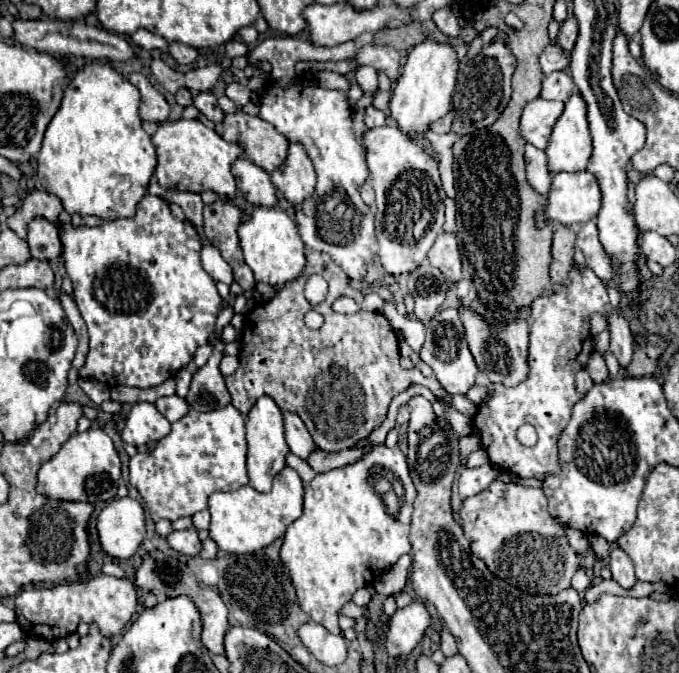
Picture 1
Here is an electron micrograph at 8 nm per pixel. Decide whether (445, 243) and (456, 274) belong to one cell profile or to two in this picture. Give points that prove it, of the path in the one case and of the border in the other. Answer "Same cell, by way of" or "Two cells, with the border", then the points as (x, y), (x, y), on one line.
Same cell, by way of (451, 259)

